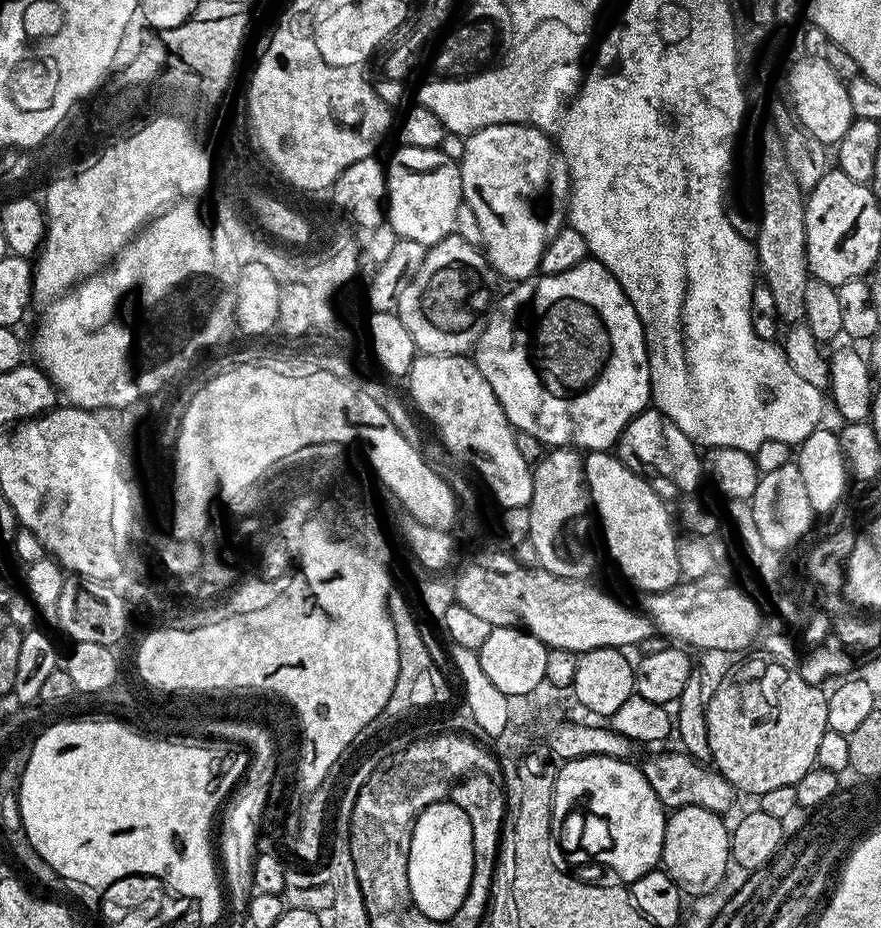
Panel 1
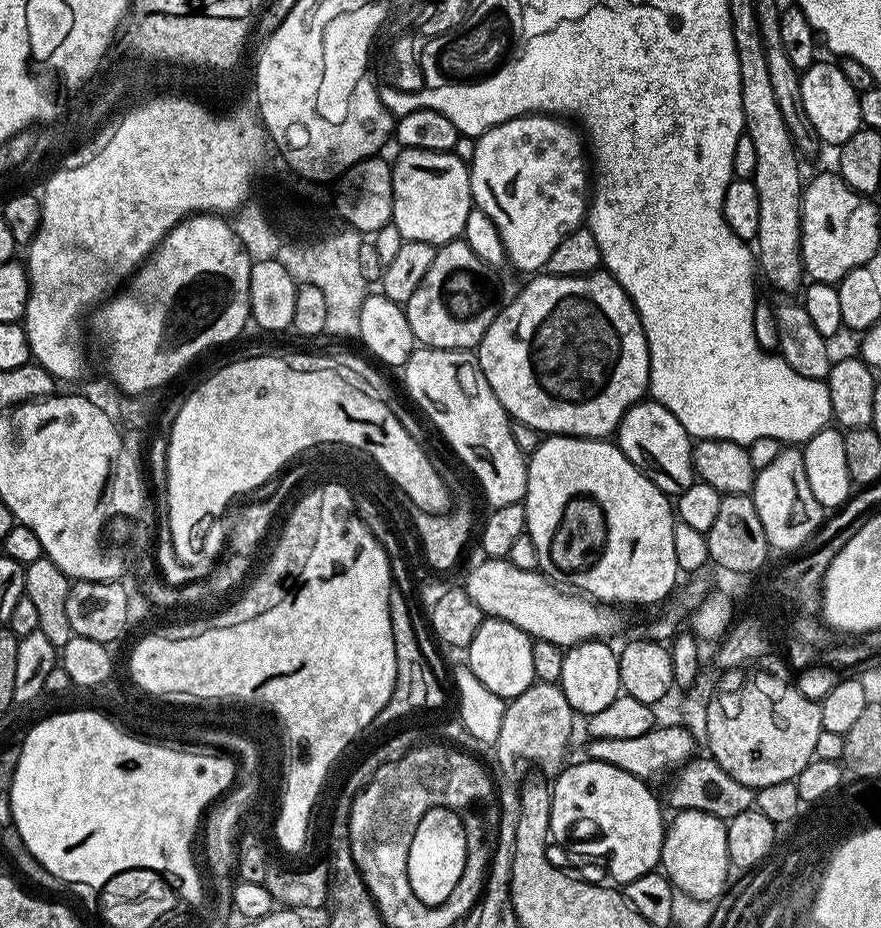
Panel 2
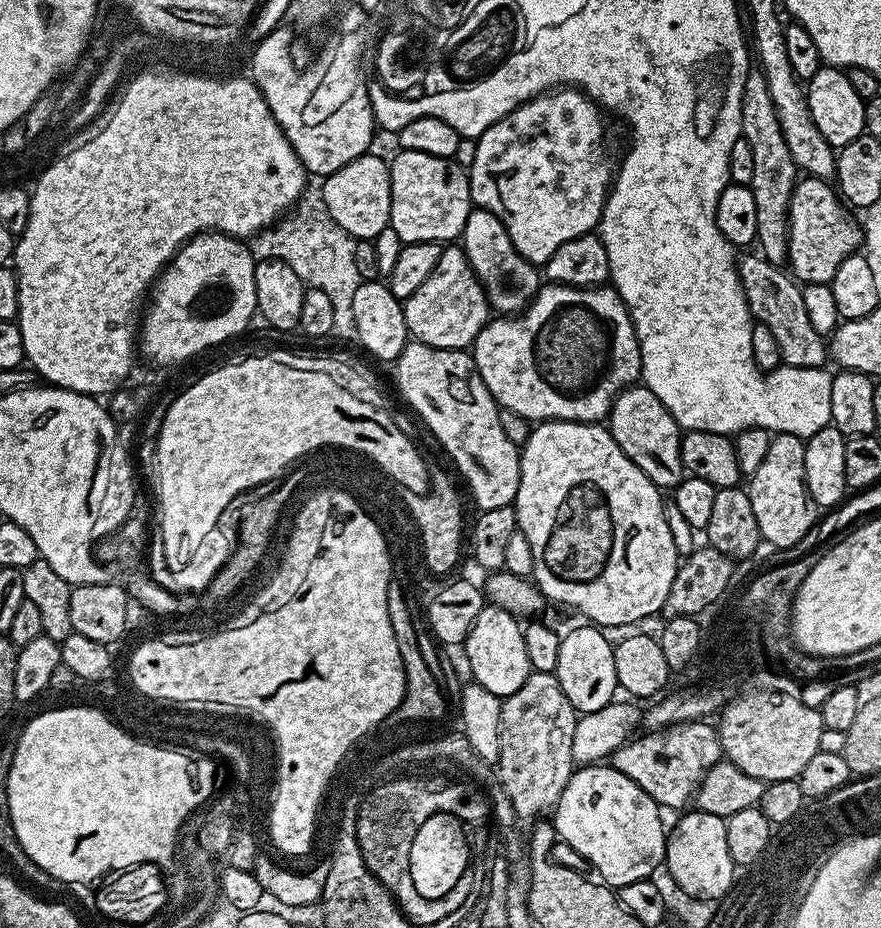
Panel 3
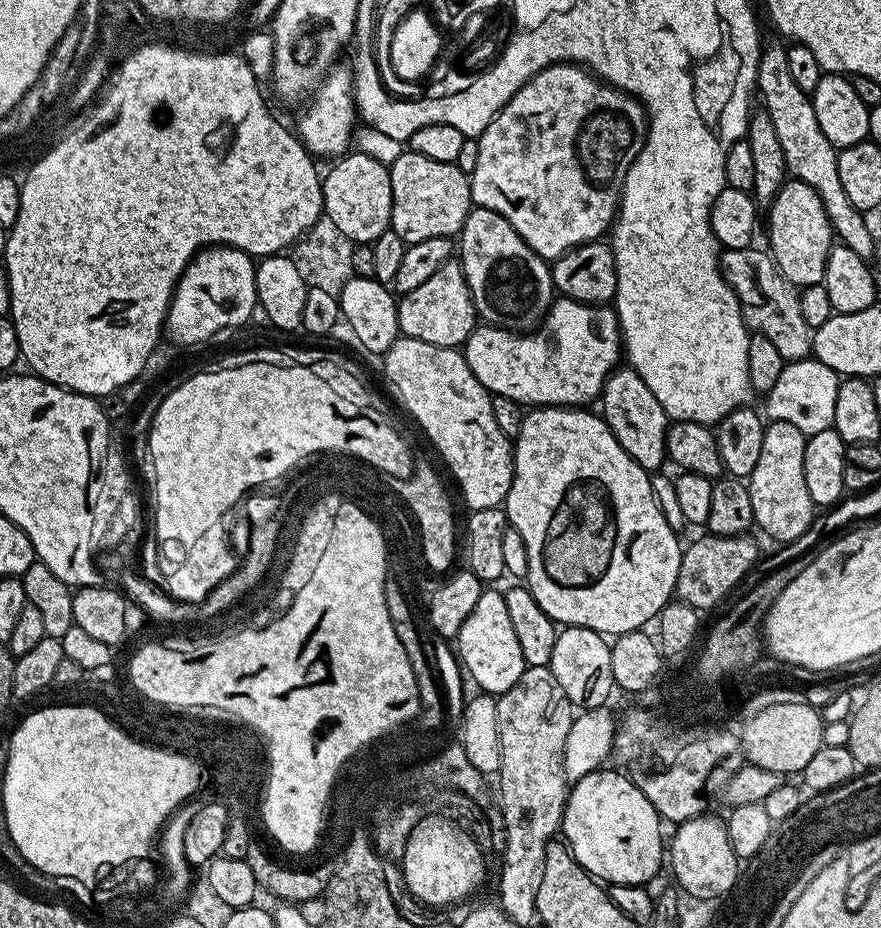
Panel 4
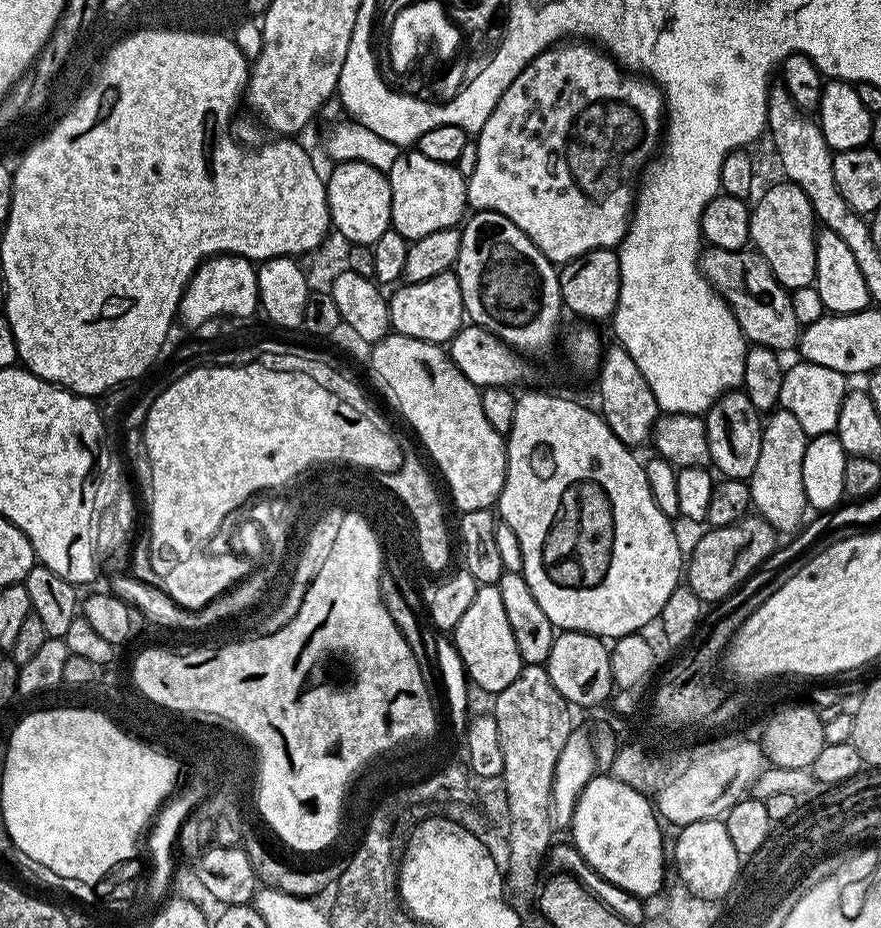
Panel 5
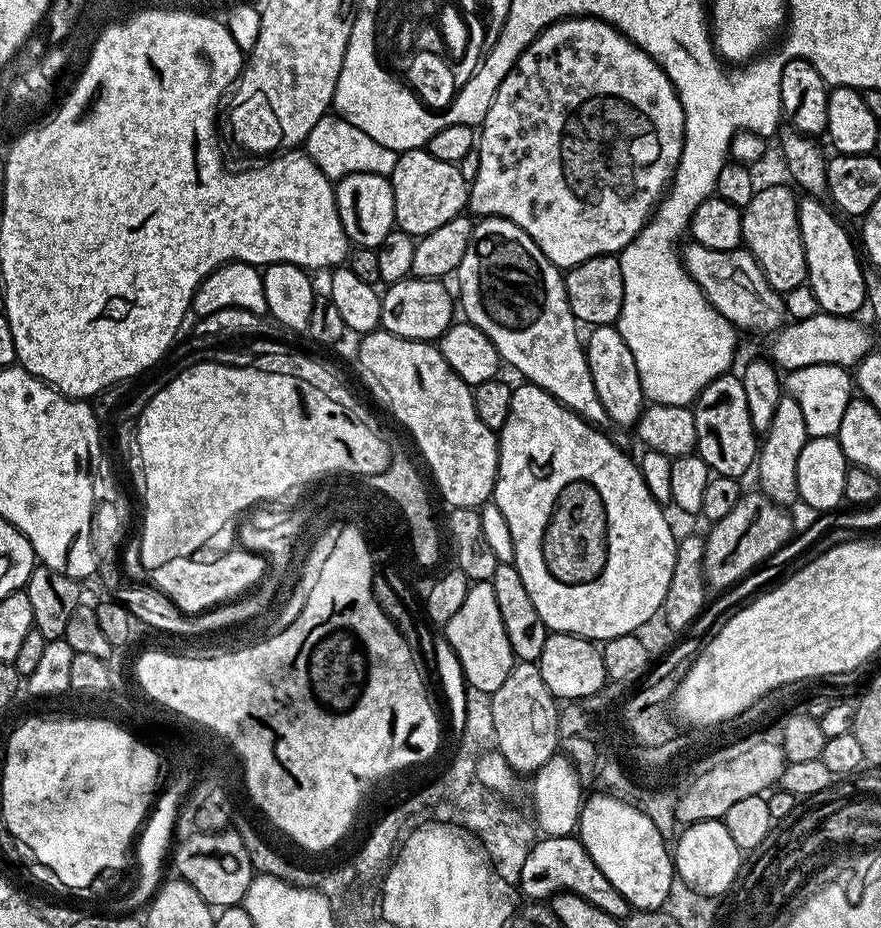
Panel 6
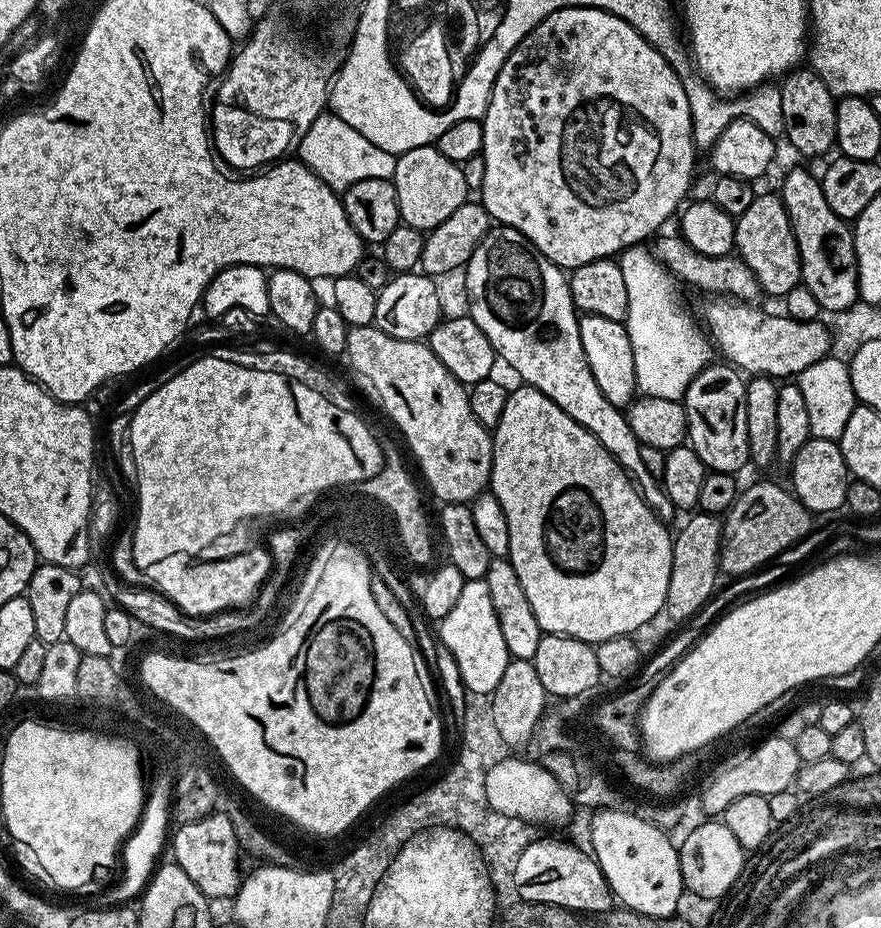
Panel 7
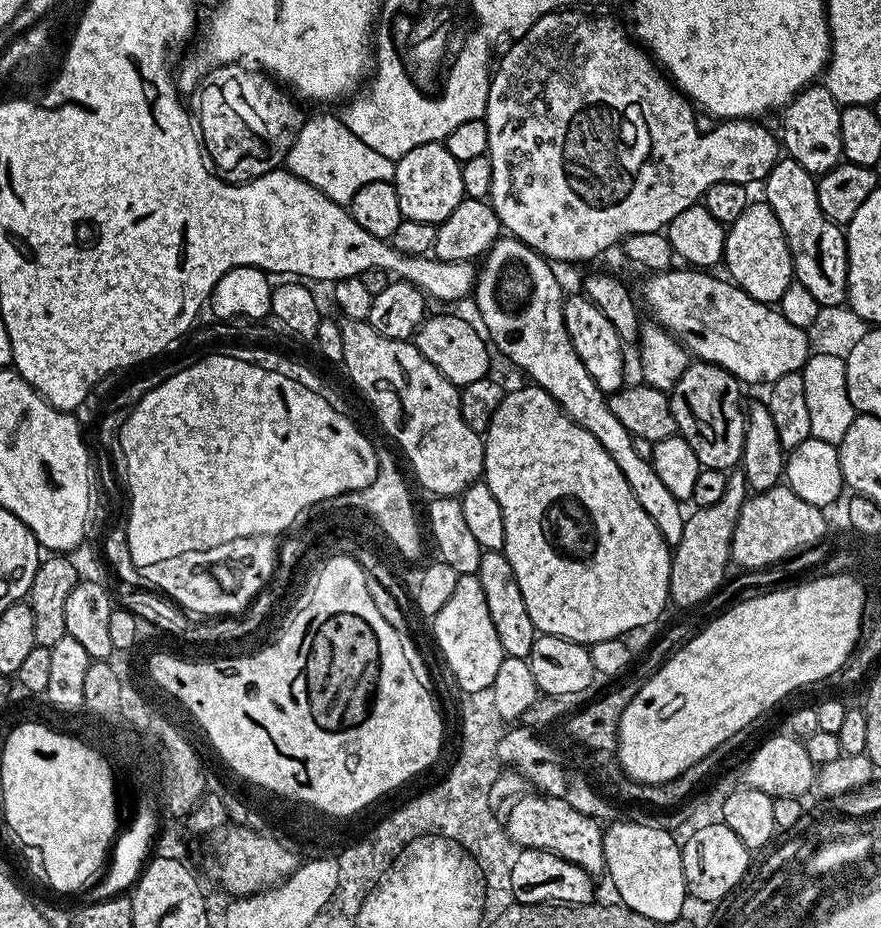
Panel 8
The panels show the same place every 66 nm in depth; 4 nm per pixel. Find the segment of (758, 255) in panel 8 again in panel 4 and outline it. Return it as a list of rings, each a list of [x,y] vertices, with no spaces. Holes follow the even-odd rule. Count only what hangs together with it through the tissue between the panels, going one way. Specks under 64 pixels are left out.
[[[785,179],[778,194],[767,205],[768,212],[768,244],[776,268],[797,289],[809,288],[824,283],[824,271],[828,255],[834,247],[834,233],[826,218],[826,210],[822,206],[822,198],[806,186],[801,180]]]

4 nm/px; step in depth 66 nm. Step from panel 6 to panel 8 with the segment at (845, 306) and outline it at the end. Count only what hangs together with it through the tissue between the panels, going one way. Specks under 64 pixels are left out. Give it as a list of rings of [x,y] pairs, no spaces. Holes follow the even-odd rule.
[[[782,158],[762,181],[763,199],[778,214],[792,255],[795,283],[806,286],[821,307],[840,306],[848,299],[848,238],[845,229],[822,212],[818,204],[817,177],[798,162]]]

